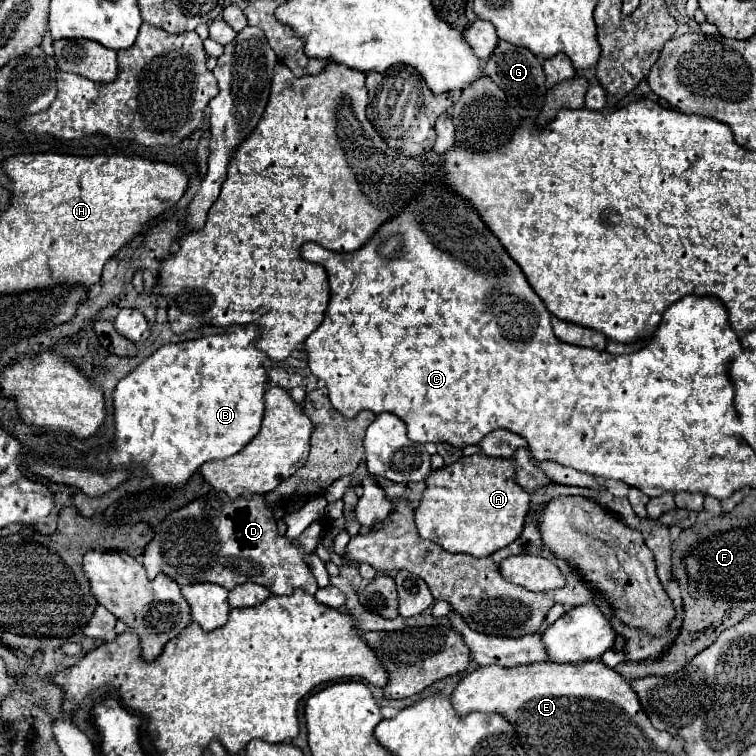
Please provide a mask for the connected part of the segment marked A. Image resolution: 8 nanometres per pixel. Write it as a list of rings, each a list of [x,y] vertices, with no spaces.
[[[487,455],[461,457],[457,463],[433,471],[415,513],[423,539],[429,539],[449,553],[485,557],[519,539],[529,513],[529,491],[517,485],[517,463]]]

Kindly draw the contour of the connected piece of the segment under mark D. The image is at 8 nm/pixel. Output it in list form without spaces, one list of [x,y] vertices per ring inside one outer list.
[[[211,491],[189,505],[177,509],[171,513],[157,529],[153,541],[147,545],[143,553],[143,567],[147,569],[147,575],[153,579],[157,573],[169,575],[179,585],[191,585],[191,583],[219,583],[225,589],[231,589],[235,585],[253,581],[257,585],[269,587],[273,595],[291,595],[295,589],[305,589],[307,593],[315,595],[317,581],[303,561],[303,555],[313,553],[315,547],[321,541],[323,529],[327,525],[327,519],[313,521],[299,537],[297,541],[291,541],[287,535],[277,533],[277,521],[273,511],[269,509],[265,495],[253,495],[249,499],[237,497],[231,499],[223,491]]]

